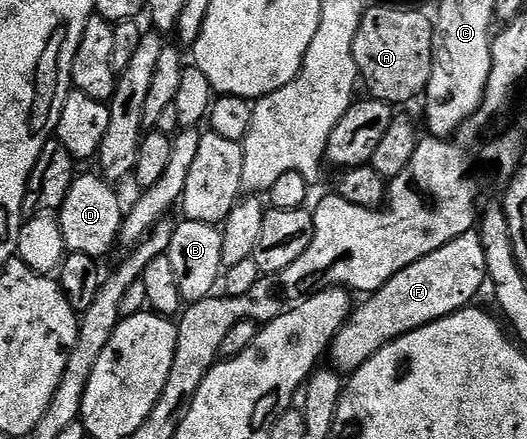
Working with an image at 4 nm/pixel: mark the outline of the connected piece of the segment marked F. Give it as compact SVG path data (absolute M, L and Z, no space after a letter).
M471 231L444 243L444 247L432 251L432 255L416 259L416 263L404 267L404 271L392 275L384 287L369 294L363 300L366 302L351 312L330 343L329 364L343 375L354 373L389 341L467 308L487 281L481 232Z

